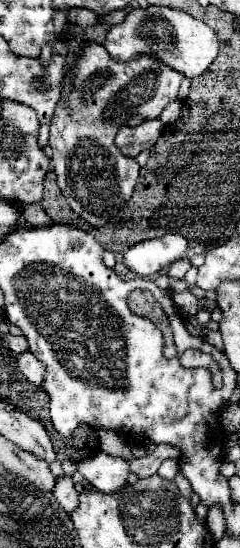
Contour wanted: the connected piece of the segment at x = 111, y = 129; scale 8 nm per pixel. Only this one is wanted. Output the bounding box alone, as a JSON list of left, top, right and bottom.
[49,45,181,227]

